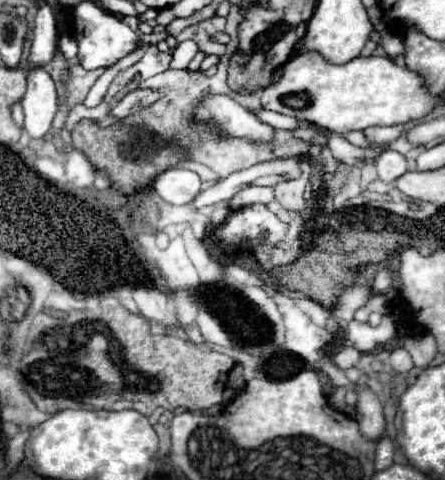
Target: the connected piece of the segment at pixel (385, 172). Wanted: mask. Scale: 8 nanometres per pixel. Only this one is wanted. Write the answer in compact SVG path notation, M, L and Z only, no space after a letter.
M386 150L376 160L378 178L384 182L394 182L398 176L402 176L408 170L406 158L394 150Z

